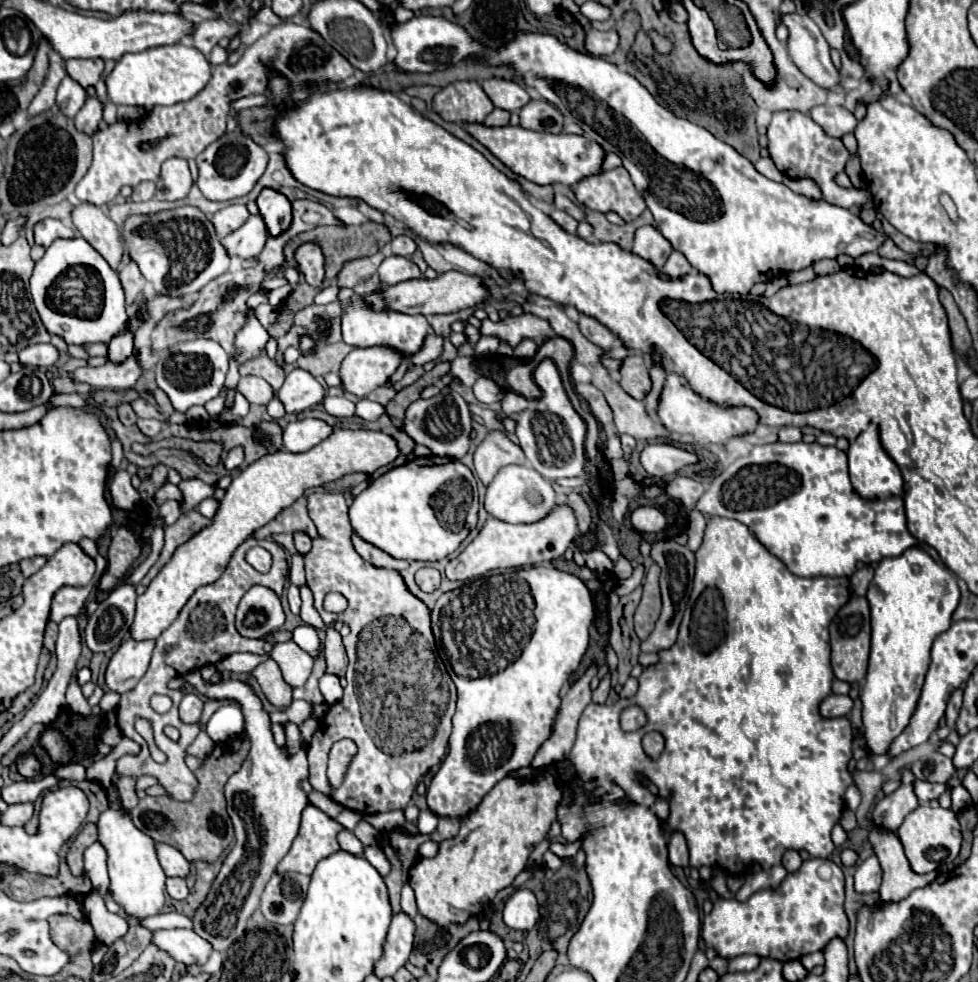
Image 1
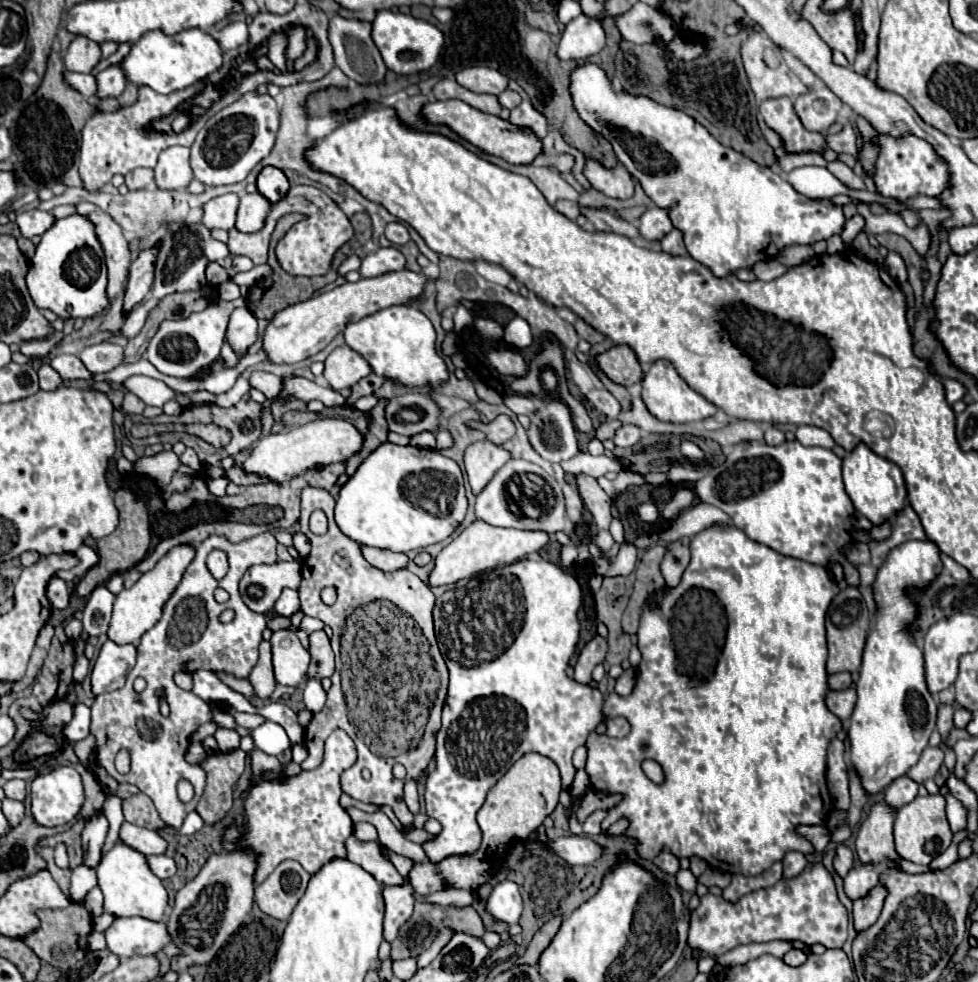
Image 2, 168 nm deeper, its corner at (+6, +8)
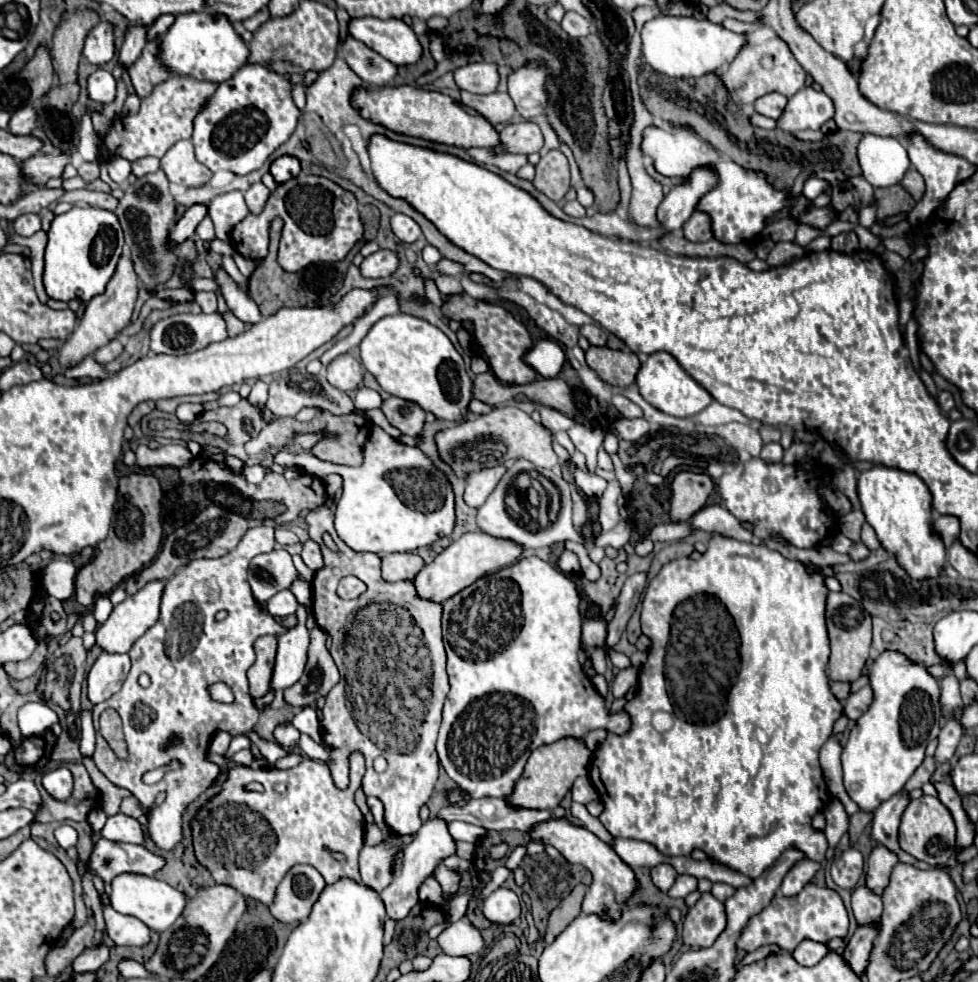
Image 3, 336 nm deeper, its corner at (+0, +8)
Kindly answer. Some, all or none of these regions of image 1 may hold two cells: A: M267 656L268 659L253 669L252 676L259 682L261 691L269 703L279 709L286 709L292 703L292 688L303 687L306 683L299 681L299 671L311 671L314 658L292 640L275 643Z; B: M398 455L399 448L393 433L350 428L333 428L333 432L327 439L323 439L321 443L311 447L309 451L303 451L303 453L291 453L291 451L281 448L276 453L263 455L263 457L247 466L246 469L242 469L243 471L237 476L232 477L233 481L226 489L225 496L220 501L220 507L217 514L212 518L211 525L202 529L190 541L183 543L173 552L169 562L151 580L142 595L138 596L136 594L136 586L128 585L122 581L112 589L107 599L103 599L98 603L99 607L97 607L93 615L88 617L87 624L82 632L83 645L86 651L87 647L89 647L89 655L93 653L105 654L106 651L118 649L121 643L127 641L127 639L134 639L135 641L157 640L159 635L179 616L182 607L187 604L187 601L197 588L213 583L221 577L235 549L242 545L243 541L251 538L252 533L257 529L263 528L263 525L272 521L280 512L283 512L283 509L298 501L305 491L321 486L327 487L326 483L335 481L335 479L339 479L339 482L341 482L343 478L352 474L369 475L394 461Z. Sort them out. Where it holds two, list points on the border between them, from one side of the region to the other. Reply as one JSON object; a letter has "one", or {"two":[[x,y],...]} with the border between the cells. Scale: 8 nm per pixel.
{"A":{"two":[[268,658],[271,658],[278,666],[282,678],[291,688]]},"B":{"two":[[137,595],[134,615],[129,628],[130,638]]}}

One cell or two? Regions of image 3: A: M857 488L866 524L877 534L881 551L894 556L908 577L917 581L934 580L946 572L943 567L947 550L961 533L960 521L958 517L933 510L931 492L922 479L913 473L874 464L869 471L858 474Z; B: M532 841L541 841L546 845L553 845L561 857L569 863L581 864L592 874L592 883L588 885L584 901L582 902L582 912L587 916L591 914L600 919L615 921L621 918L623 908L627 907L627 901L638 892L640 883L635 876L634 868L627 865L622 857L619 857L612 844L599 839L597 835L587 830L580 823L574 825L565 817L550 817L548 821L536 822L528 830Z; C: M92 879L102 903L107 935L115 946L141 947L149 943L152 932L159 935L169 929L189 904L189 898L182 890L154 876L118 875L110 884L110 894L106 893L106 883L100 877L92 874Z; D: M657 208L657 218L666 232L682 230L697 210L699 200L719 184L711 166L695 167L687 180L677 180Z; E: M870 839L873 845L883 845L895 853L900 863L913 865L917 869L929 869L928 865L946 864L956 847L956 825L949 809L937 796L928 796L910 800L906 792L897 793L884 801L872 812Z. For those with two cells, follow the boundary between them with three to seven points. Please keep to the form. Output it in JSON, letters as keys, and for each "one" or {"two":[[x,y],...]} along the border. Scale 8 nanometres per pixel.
{"A":{"two":[[934,510],[931,513],[931,524],[947,548]]},"B":"one","C":{"two":[[109,894],[110,904],[116,910],[136,916],[152,931]]},"D":"one","E":{"two":[[909,799],[899,819],[897,830],[898,844],[905,851],[925,862]]}}

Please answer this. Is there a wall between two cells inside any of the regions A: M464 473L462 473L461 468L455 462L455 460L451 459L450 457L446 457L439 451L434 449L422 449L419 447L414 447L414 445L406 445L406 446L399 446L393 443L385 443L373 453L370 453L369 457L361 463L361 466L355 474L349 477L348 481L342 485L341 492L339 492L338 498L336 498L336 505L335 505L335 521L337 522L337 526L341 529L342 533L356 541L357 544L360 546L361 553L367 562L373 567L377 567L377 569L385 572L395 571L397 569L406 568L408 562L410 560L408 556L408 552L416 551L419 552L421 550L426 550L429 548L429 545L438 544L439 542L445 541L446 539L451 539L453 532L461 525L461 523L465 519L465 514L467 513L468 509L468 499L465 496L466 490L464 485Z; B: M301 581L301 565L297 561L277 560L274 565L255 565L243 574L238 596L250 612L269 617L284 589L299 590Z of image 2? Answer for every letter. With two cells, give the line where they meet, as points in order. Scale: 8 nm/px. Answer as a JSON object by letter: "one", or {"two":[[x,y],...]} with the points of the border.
{"A":{"two":[[359,545],[366,544],[379,548],[388,548],[407,554]]},"B":"one"}

